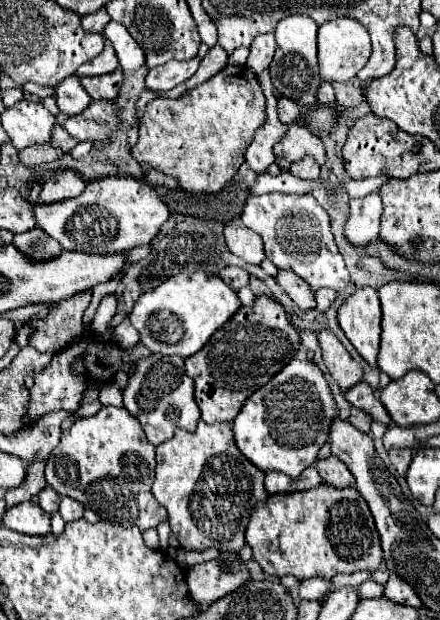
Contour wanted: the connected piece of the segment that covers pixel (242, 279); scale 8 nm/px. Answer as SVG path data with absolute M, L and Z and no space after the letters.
M233 265L223 267L223 269L219 271L219 277L221 277L233 291L239 291L241 287L245 287L245 285L249 283L249 273L247 273L245 269L233 267Z

